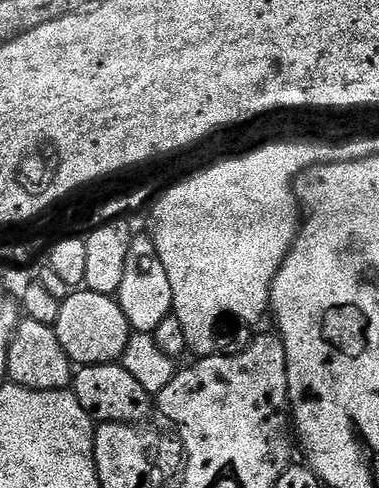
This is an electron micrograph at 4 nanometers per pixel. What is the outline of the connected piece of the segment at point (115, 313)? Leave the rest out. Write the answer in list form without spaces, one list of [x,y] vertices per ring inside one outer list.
[[[85,289],[71,290],[62,300],[60,317],[54,322],[53,328],[71,364],[84,367],[119,362],[132,334],[115,296],[92,293]]]

